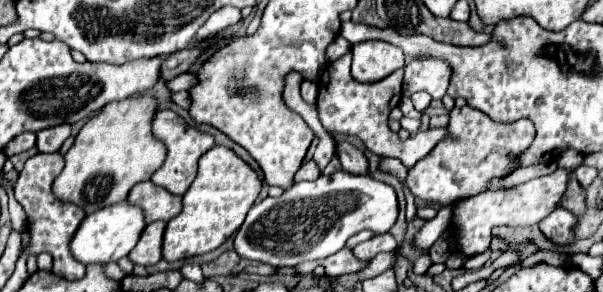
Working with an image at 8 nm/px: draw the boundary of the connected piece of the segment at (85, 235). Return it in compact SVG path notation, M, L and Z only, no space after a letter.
M130 202L104 206L84 218L76 236L72 238L70 248L72 248L72 254L76 256L76 260L80 260L82 264L118 262L120 258L128 256L128 252L138 244L144 228L146 228L146 220L144 220L144 212L140 206L134 206Z

